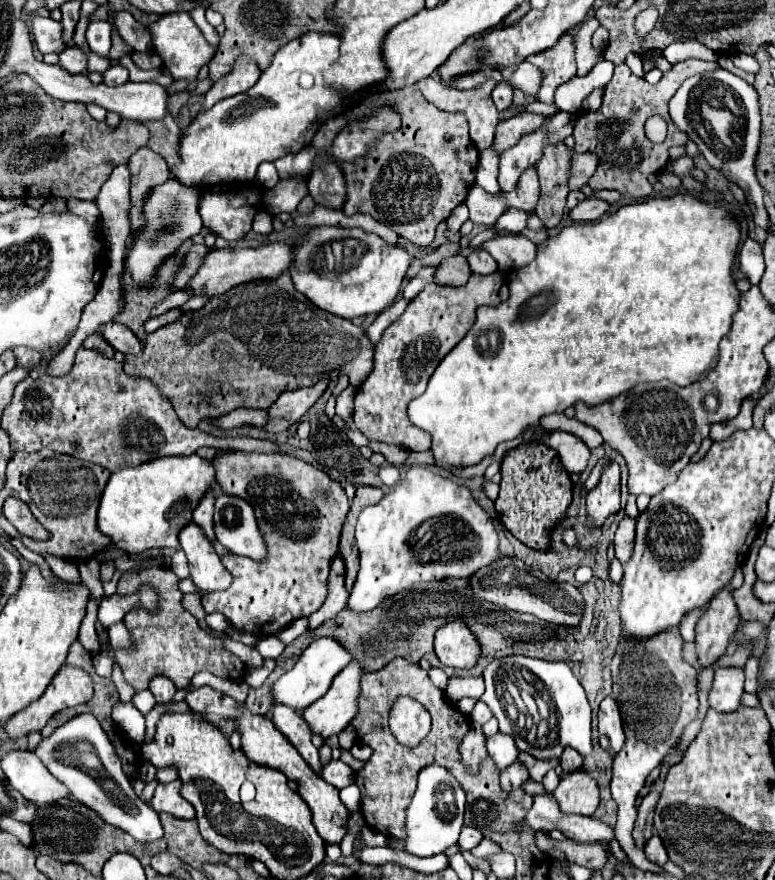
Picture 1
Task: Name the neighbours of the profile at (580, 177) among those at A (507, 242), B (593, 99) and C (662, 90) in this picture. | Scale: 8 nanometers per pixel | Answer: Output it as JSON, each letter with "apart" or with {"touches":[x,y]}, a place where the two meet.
{"A":"apart","B":"apart","C":{"touches":[597,161]}}

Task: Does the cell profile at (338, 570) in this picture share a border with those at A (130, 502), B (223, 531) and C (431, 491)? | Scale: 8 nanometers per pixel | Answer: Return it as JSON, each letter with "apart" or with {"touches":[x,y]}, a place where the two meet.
{"A":"apart","B":"apart","C":{"touches":[348,597]}}

